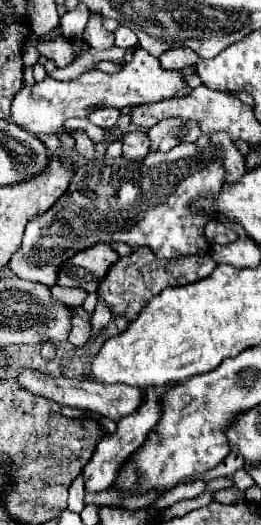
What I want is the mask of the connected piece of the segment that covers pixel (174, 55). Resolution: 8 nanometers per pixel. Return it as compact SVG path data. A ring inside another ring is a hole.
M176 47L176 49L168 49L164 51L164 55L160 55L160 65L166 71L172 69L182 69L186 65L194 65L198 61L198 55L190 49L190 47Z

